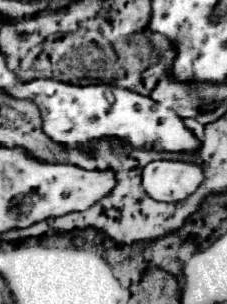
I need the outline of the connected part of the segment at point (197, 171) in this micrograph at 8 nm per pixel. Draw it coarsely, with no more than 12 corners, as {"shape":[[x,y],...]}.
{"shape":[[157,160],[143,168],[147,194],[181,202],[203,182],[189,162]]}

